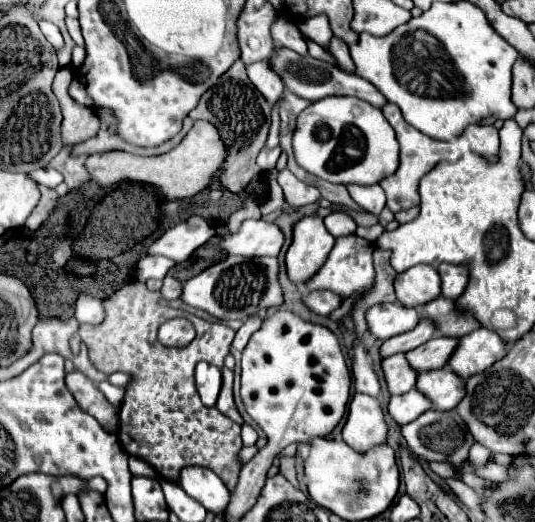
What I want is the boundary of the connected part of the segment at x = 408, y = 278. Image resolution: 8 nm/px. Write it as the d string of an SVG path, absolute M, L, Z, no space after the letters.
M421 264L397 274L395 294L399 304L407 308L419 308L427 304L441 294L441 280L437 270L433 266Z

